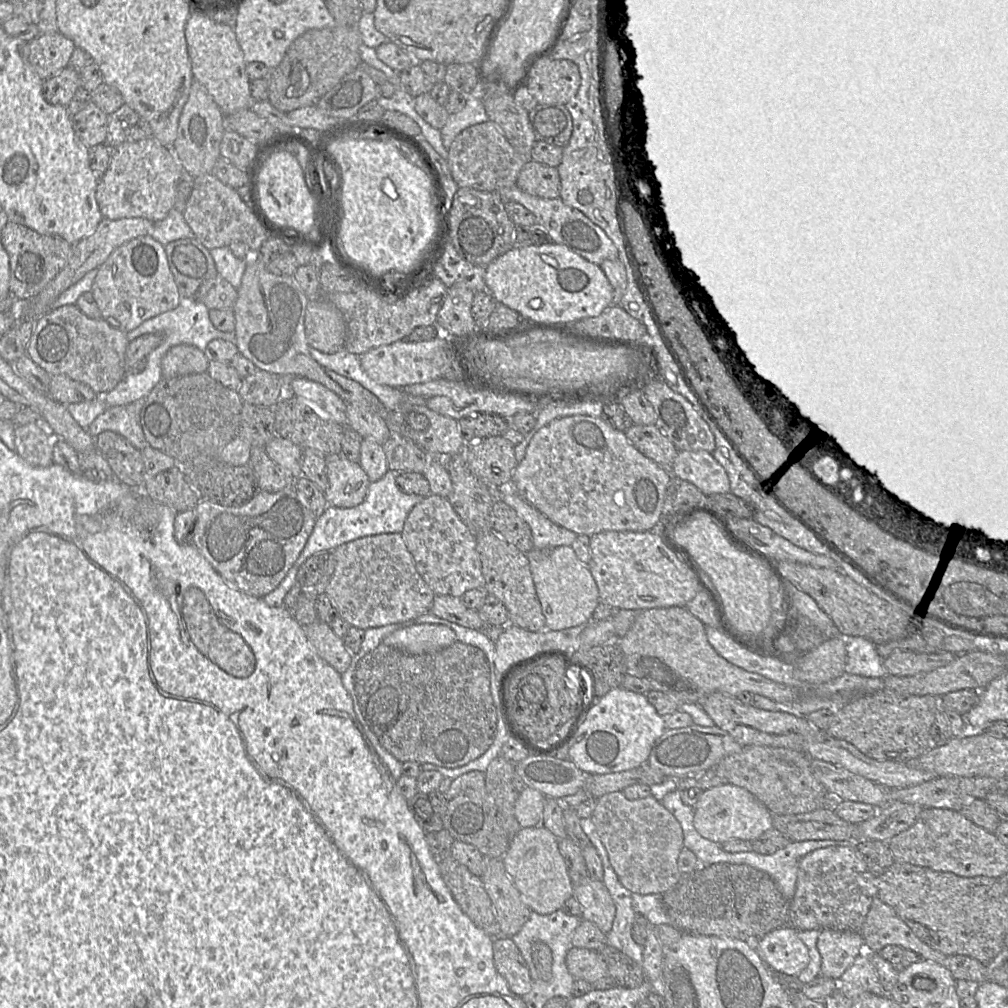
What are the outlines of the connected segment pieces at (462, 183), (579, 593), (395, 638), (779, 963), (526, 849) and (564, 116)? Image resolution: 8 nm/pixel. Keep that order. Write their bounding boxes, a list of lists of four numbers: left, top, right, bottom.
[[448,121,527,192],[527,546,600,630],[383,624,457,654],[754,925,809,977],[502,825,574,915],[529,105,572,148]]

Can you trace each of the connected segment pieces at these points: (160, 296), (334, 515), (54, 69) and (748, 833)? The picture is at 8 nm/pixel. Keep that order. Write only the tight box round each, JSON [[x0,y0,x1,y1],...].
[[91,236,181,333],[262,470,425,607],[29,31,75,80],[694,784,773,844]]

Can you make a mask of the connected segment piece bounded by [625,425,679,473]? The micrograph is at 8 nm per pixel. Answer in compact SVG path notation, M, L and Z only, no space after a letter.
M632 425L625 435L642 455L671 473L671 467L679 451L655 425Z

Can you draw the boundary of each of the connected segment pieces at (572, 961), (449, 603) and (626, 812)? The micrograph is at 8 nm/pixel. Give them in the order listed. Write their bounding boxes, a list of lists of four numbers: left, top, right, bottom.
[[566,947,608,984],[429,595,489,631],[591,791,684,895]]

